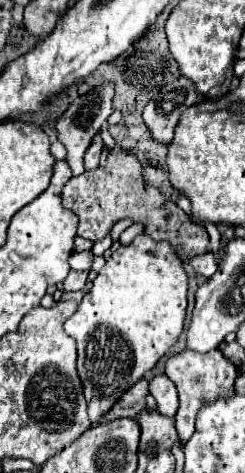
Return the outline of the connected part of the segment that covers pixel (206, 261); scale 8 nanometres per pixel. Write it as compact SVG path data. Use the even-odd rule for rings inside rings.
M206 253L206 255L202 255L202 257L194 257L194 259L188 259L188 261L190 261L190 265L192 265L200 275L204 275L204 277L208 277L208 279L218 271L218 265L216 265L212 253Z

